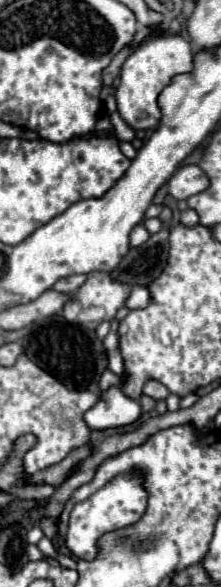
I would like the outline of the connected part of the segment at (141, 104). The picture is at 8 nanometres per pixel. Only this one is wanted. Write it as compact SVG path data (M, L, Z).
M164 35L148 41L138 51L134 51L120 71L120 83L116 87L116 105L124 121L134 129L156 129L158 127L158 93L178 73L190 73L194 69L194 51L190 43L180 35Z

